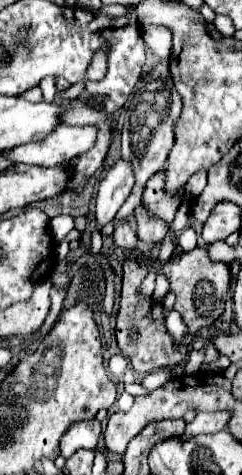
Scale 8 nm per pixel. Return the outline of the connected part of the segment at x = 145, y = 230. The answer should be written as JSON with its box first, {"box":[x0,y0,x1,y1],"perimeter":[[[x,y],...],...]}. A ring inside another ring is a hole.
{"box":[135,206,169,246],"perimeter":[[[141,206],[135,210],[135,218],[137,218],[137,236],[139,236],[139,240],[143,240],[143,242],[147,242],[151,246],[163,242],[163,238],[169,232],[165,222],[149,218]]]}

